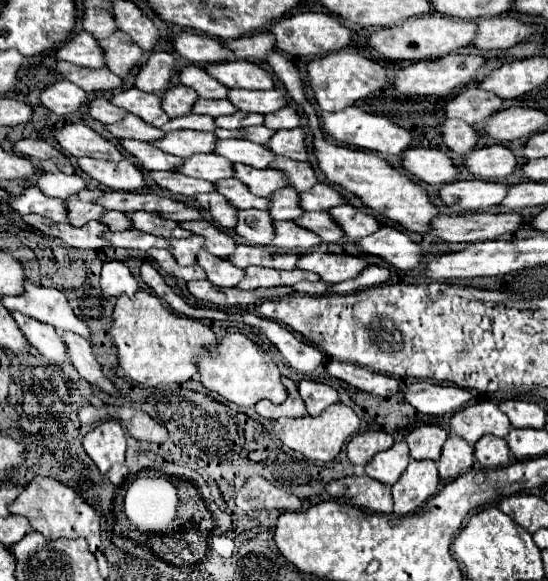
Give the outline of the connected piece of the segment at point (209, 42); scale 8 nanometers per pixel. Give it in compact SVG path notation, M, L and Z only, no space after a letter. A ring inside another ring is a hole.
M181 32L173 40L173 50L189 60L191 64L213 64L213 62L225 62L233 60L235 54L219 44L219 40L203 36L203 34L191 34L191 32Z

